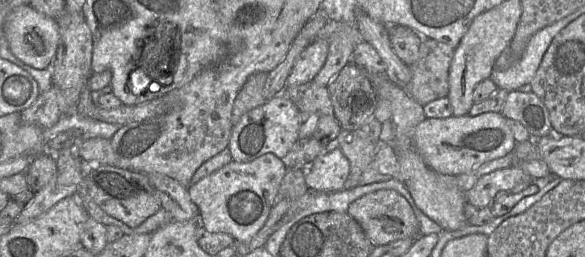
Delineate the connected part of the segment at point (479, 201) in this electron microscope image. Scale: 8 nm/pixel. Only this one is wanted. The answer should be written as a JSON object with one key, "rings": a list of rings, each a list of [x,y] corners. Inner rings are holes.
{"rings":[[[519,166],[498,169],[480,177],[466,192],[466,200],[479,209],[491,207],[493,199],[499,192],[507,191],[520,182],[533,180]]]}

